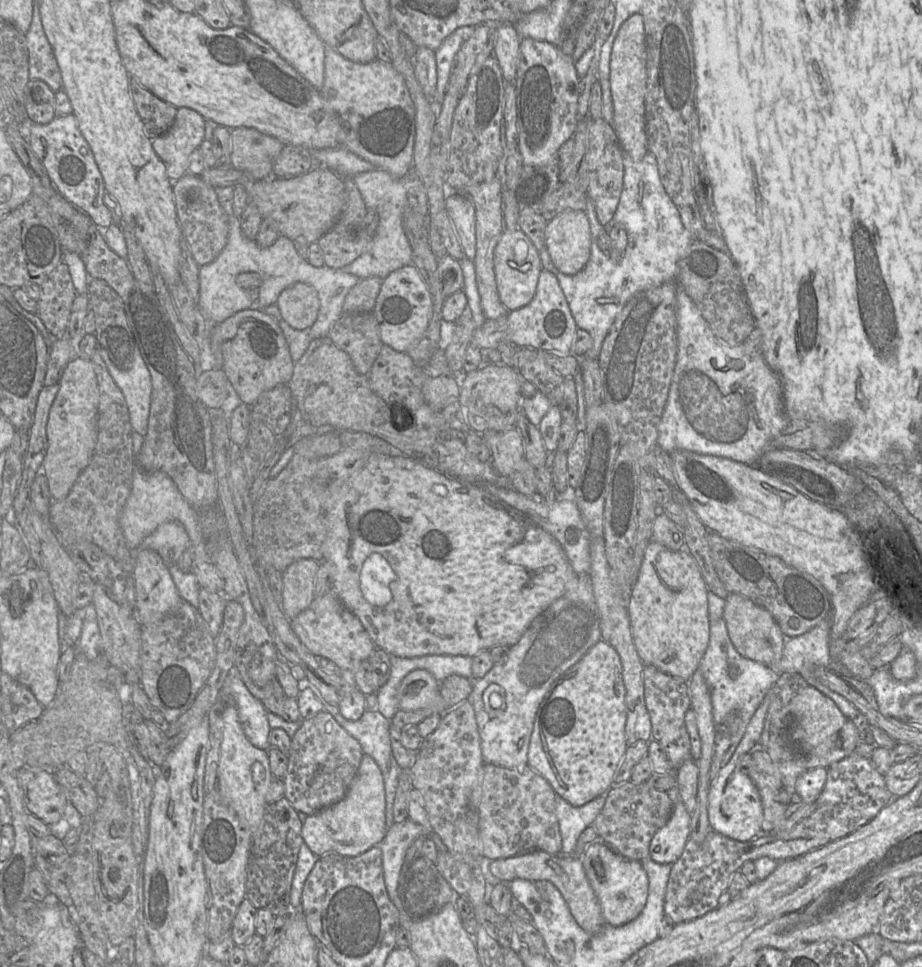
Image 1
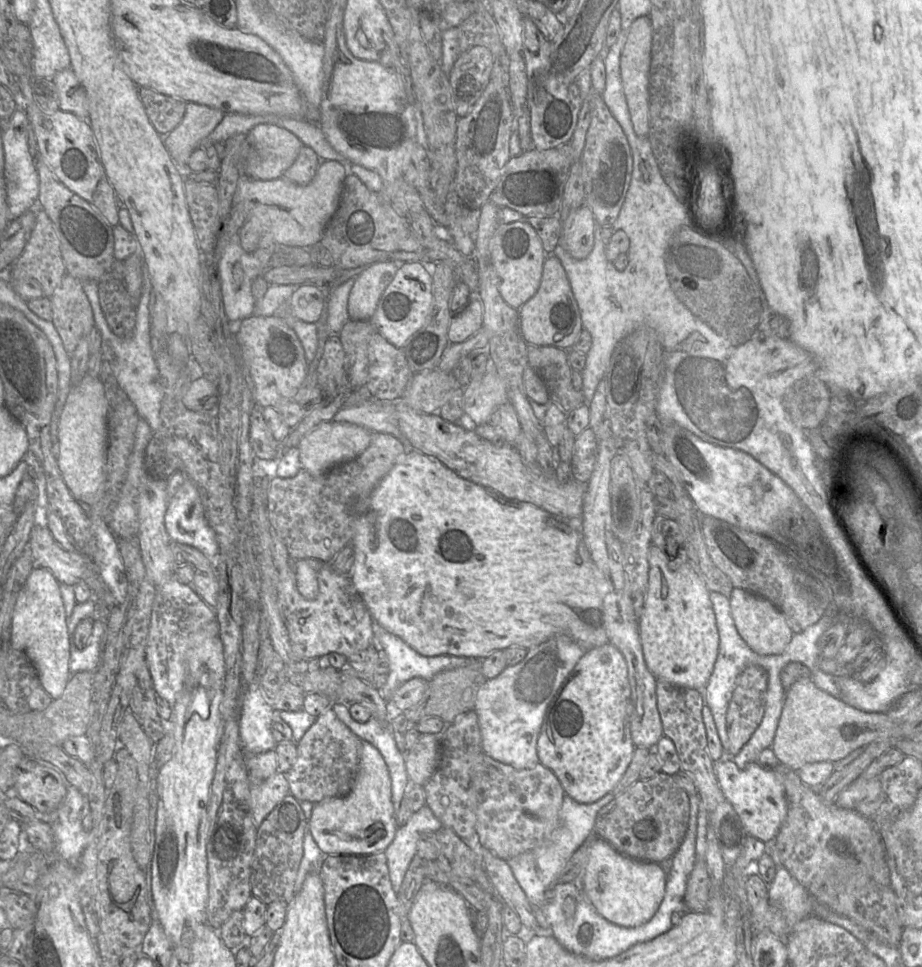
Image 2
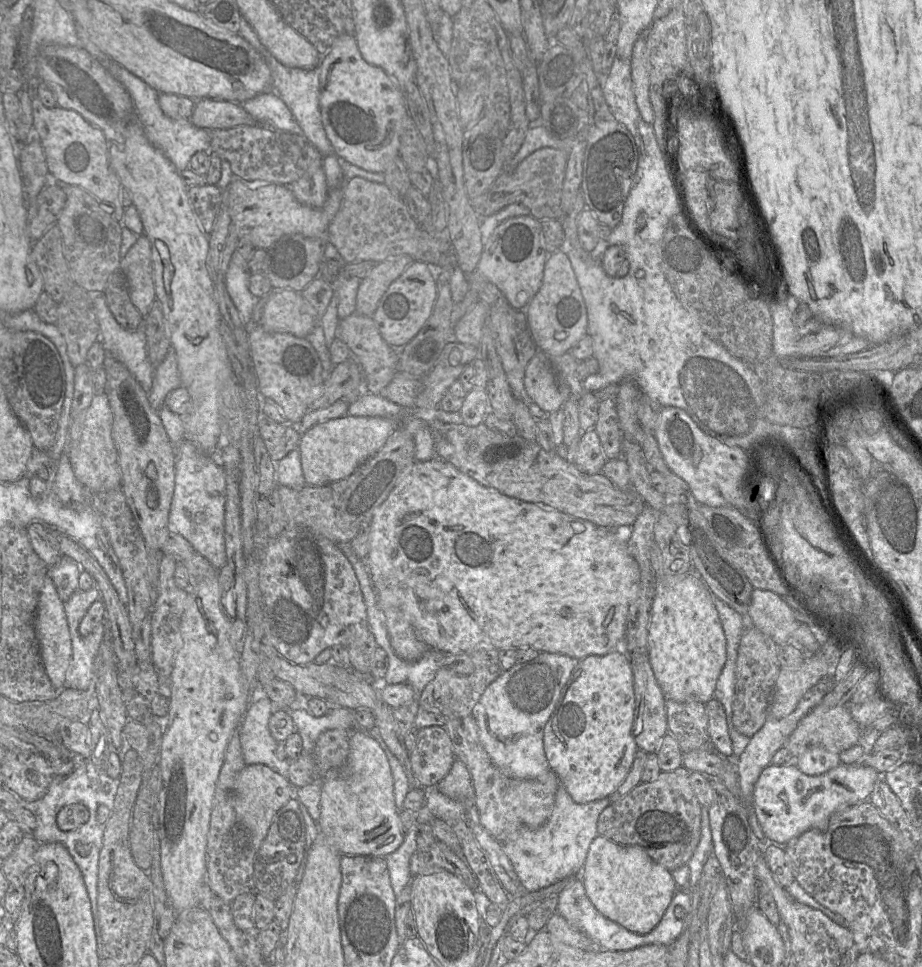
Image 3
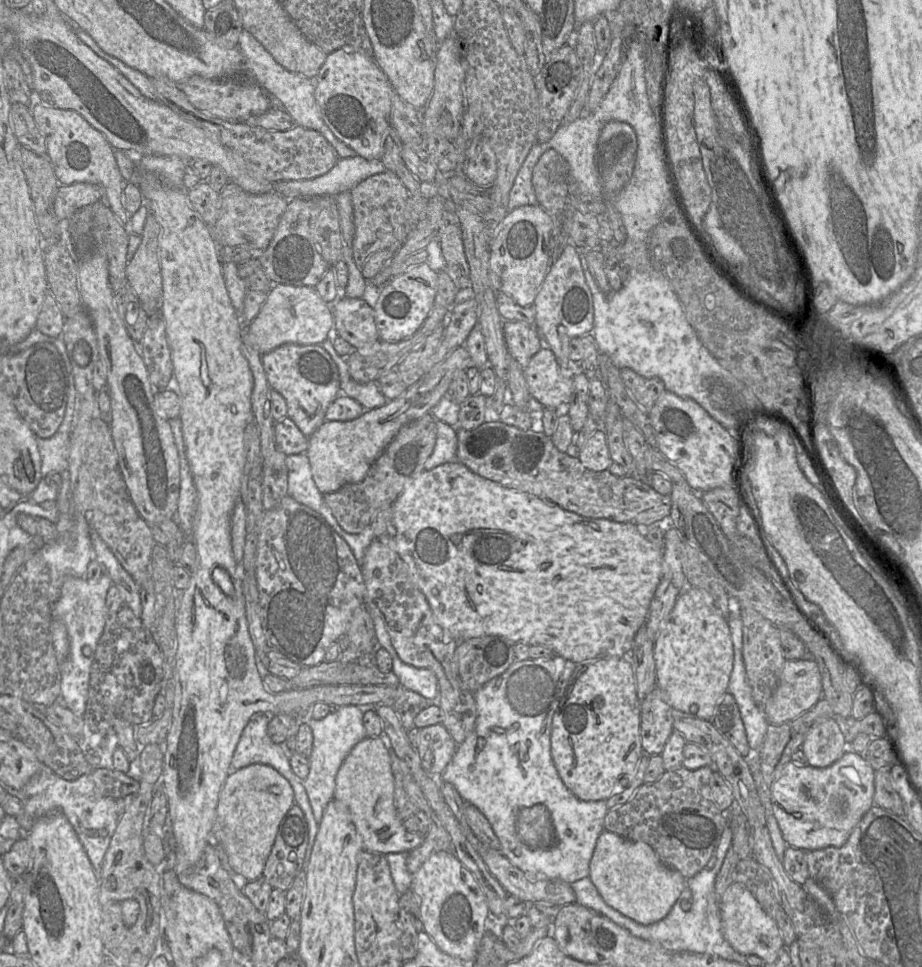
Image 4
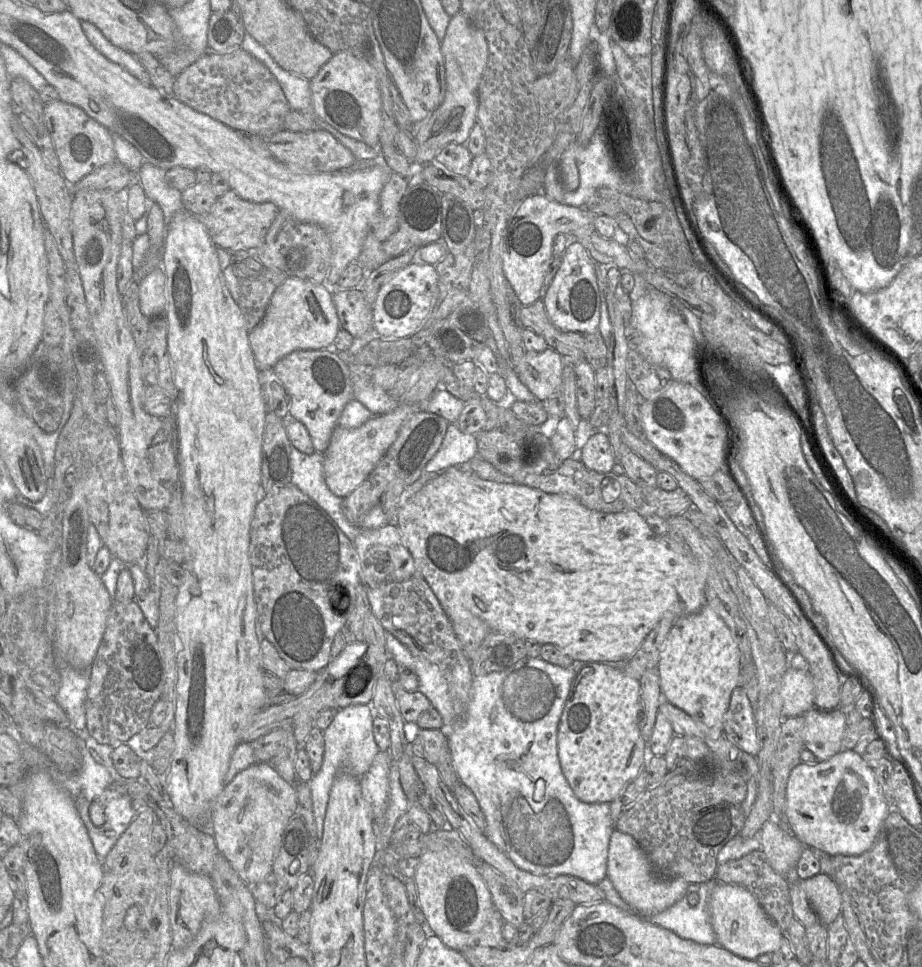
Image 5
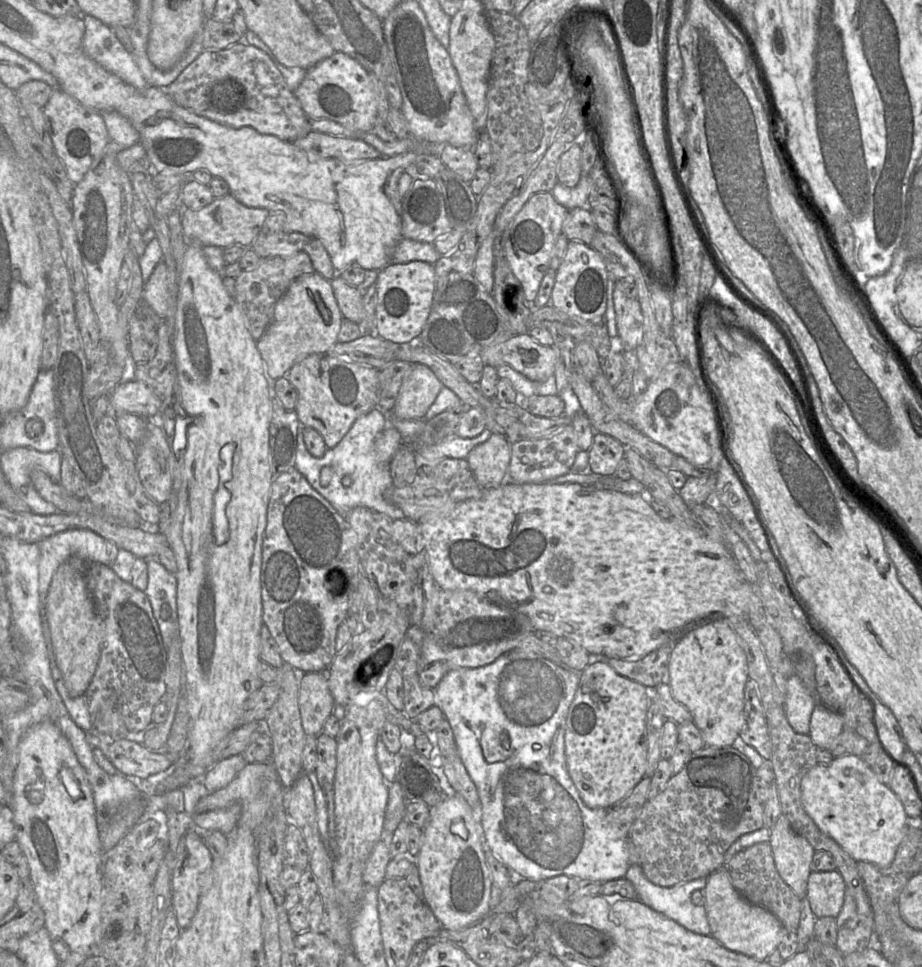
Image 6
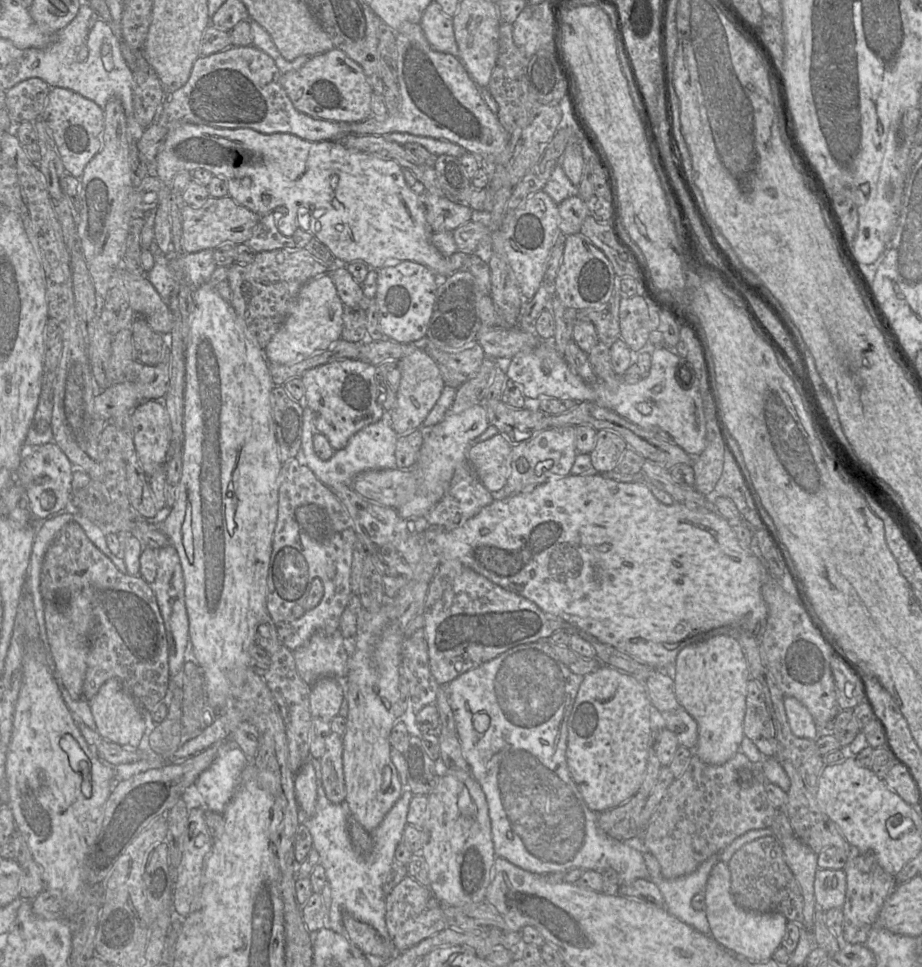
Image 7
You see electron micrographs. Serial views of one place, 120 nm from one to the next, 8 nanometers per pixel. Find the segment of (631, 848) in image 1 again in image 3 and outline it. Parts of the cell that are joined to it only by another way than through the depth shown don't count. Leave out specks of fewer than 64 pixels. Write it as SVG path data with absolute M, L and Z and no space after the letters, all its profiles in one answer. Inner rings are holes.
M679 767L673 771L662 772L652 782L641 782L620 800L606 807L598 818L598 835L623 846L640 846L659 865L669 871L687 865L701 836L702 805L690 783L690 770Z

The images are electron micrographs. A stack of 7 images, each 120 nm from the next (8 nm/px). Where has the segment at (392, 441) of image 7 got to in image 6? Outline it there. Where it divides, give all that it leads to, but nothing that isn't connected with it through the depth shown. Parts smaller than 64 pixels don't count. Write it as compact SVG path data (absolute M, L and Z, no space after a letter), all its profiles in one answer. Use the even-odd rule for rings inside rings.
M374 408L358 417L334 448L327 448L322 457L314 457L307 450L303 439L306 426L299 421L295 468L343 516L356 507L366 507L393 519L404 519L403 511L389 501L389 492L393 488L389 463L379 462L376 456L375 440L387 426L383 412ZM324 467L332 469L331 481L327 485L321 484L321 470ZM344 476L352 479L348 487L342 484Z

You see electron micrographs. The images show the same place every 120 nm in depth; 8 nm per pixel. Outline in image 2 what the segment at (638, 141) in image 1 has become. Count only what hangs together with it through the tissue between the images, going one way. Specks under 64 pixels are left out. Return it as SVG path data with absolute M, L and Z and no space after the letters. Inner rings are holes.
M640 16L630 26L627 41L621 53L620 71L633 130L646 137L649 128L649 73L651 65L652 23L649 16Z

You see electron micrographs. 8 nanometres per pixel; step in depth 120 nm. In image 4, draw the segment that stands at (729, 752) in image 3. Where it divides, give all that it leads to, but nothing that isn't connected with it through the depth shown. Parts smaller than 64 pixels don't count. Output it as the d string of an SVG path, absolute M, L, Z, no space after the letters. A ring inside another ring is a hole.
M727 692L722 696L711 722L741 755L747 756L751 748L738 704L732 694Z

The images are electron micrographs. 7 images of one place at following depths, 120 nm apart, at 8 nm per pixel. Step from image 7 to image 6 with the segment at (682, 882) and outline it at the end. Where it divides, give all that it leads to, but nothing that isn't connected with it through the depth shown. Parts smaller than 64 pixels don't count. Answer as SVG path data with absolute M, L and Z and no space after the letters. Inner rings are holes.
M631 864L624 878L629 880L635 887L637 899L652 908L654 911L665 915L671 920L674 920L691 932L705 936L711 935L704 904L697 906L691 901L693 891L700 891L706 887L707 877L690 880L672 887L661 887L653 884L647 879L641 865Z

